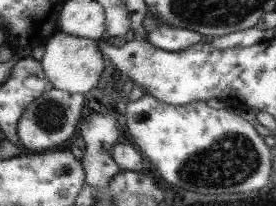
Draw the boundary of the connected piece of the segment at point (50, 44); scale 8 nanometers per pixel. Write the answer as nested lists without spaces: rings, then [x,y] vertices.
[[[58,32],[49,37],[44,46],[45,50],[39,62],[45,79],[51,82],[52,88],[84,96],[85,92],[97,86],[106,65],[97,50],[95,40]]]

